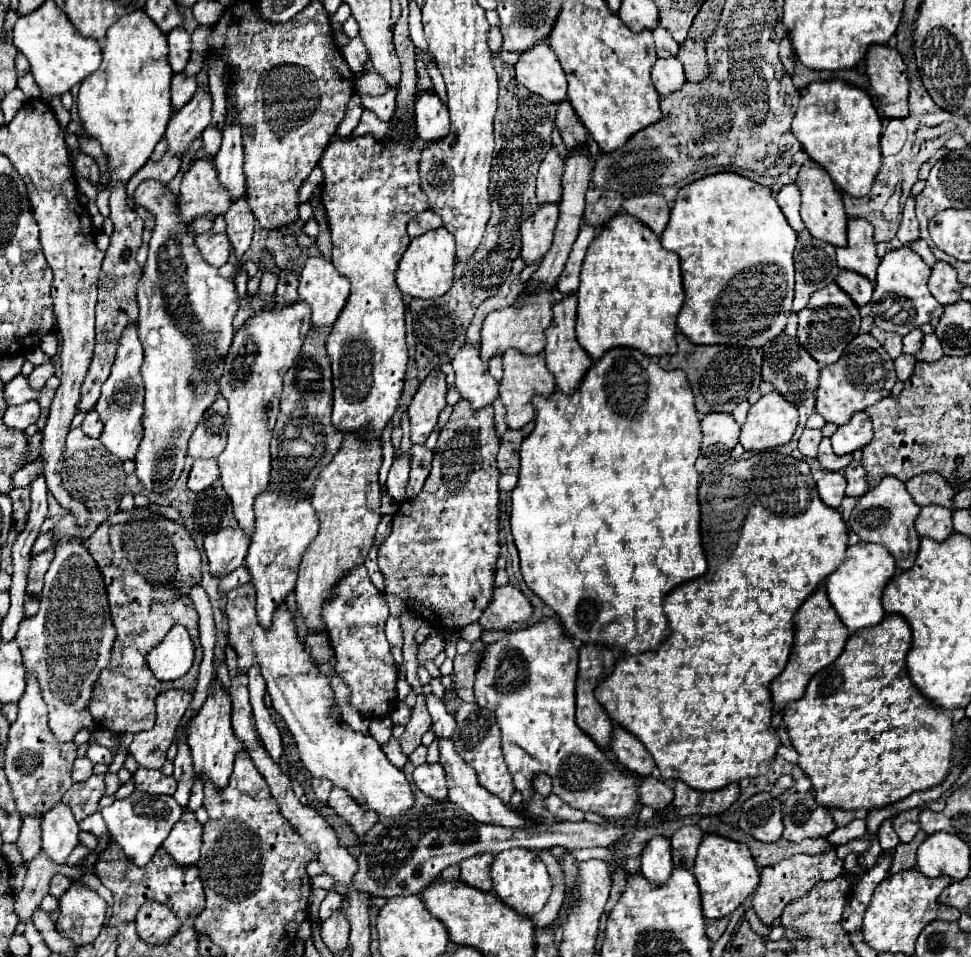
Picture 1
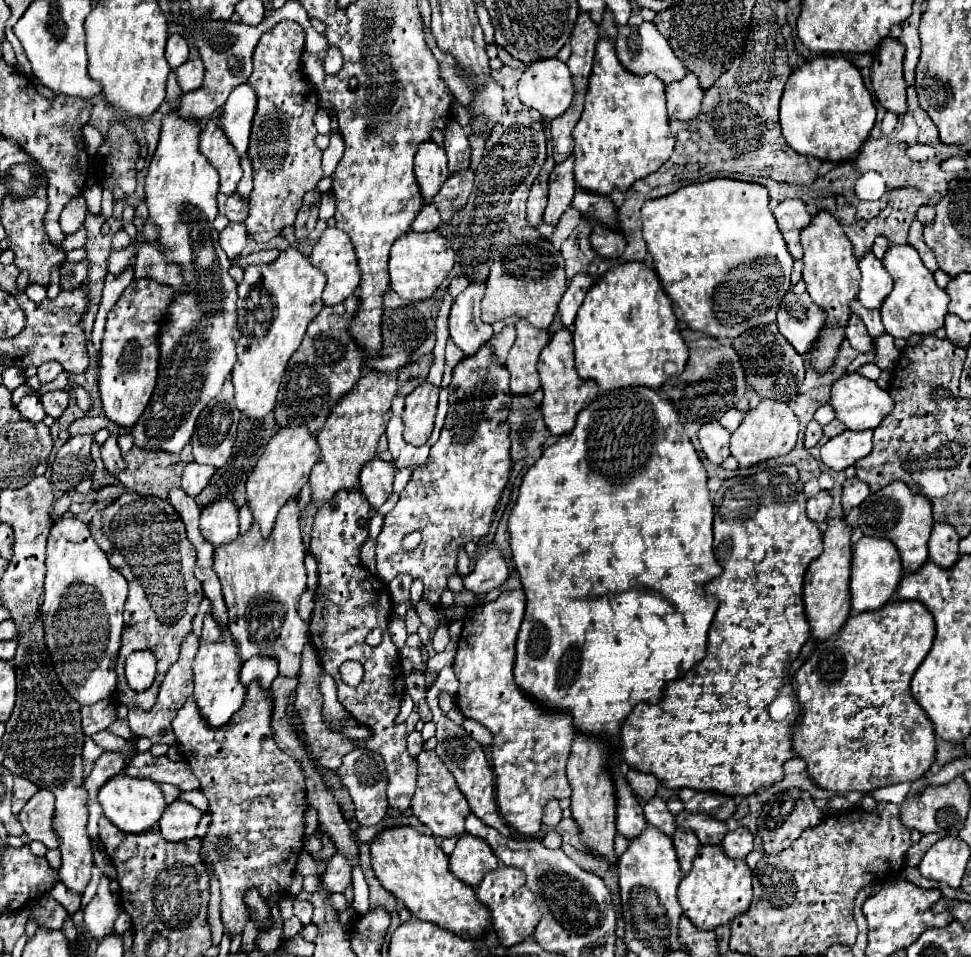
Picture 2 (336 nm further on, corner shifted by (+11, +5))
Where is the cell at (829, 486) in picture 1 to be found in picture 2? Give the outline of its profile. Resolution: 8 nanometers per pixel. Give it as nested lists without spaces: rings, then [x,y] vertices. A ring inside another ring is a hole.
[[[819,491],[811,499],[807,499],[807,517],[811,521],[815,521],[817,525],[823,525],[827,521],[831,501],[833,501],[833,497],[829,491]]]

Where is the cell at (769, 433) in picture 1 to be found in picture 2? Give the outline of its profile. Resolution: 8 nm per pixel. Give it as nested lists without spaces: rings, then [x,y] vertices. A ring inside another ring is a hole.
[[[763,399],[757,405],[757,409],[745,415],[739,429],[731,435],[731,455],[737,459],[739,467],[749,469],[757,463],[763,463],[775,457],[785,457],[795,447],[797,433],[799,433],[799,421],[795,413],[789,409],[789,405],[781,401]]]

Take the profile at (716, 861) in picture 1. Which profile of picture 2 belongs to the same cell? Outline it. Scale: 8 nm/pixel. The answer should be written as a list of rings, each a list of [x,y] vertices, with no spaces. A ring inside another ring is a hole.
[[[705,845],[695,857],[691,873],[679,885],[679,905],[683,913],[699,929],[715,929],[731,923],[739,913],[745,913],[751,905],[751,869],[743,859],[729,859],[721,847]]]

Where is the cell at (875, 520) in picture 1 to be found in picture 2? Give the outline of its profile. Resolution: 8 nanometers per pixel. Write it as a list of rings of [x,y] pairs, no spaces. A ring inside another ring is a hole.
[[[893,481],[891,485],[883,487],[877,493],[871,493],[867,501],[863,501],[861,517],[859,517],[859,527],[863,529],[865,535],[873,537],[885,537],[895,543],[901,555],[903,571],[905,573],[915,573],[921,569],[927,559],[927,541],[933,529],[933,517],[931,517],[931,501],[919,493],[913,493],[903,481]]]

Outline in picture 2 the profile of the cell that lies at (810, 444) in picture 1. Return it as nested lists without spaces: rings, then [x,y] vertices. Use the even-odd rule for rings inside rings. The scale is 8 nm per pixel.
[[[811,421],[805,429],[805,447],[807,449],[815,447],[821,441],[821,437],[823,437],[823,425],[819,425],[817,421]]]

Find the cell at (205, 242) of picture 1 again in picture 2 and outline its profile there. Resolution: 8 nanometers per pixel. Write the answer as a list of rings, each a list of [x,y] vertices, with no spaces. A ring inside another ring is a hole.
[[[229,223],[219,233],[219,245],[227,253],[229,259],[235,259],[241,255],[241,251],[247,245],[247,229],[243,223]]]

